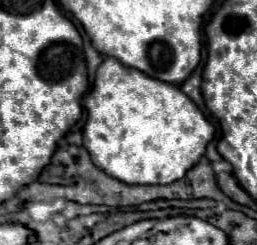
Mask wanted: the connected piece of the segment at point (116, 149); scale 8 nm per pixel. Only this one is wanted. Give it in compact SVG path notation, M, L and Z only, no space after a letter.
M105 58L101 62L83 106L87 110L83 146L91 152L91 160L95 160L97 168L103 168L103 172L125 184L171 184L183 178L185 172L205 154L205 146L215 134L215 128L179 86L155 80L135 68L127 68L117 58Z

